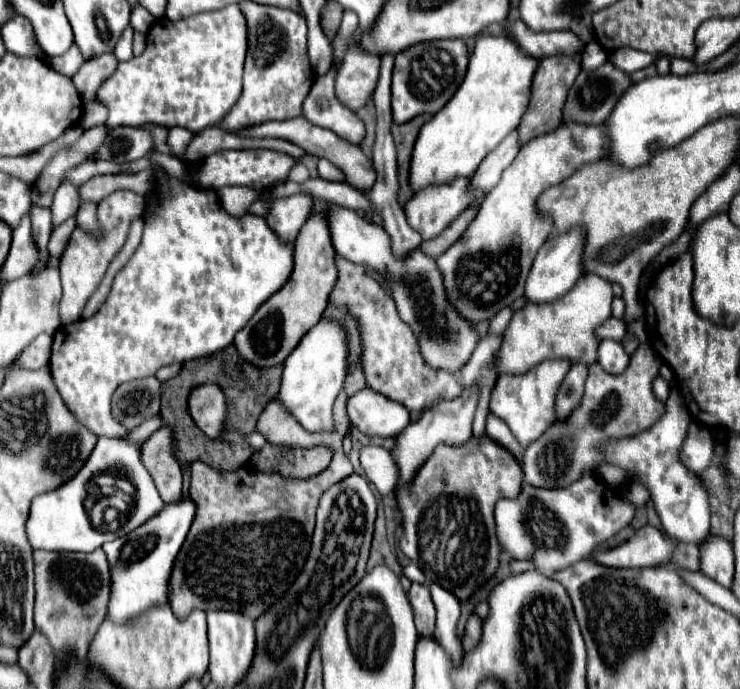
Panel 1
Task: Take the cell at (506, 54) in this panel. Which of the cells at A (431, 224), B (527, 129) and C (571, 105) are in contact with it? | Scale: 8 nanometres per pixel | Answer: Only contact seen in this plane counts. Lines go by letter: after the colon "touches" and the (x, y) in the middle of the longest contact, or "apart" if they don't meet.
A: touches (441, 184)
B: touches (529, 95)
C: apart

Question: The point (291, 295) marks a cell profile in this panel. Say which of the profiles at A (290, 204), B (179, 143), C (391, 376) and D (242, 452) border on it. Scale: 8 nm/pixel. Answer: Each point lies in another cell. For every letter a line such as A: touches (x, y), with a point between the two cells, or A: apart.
A: touches (300, 228)
B: apart
C: touches (335, 281)
D: touches (251, 363)

